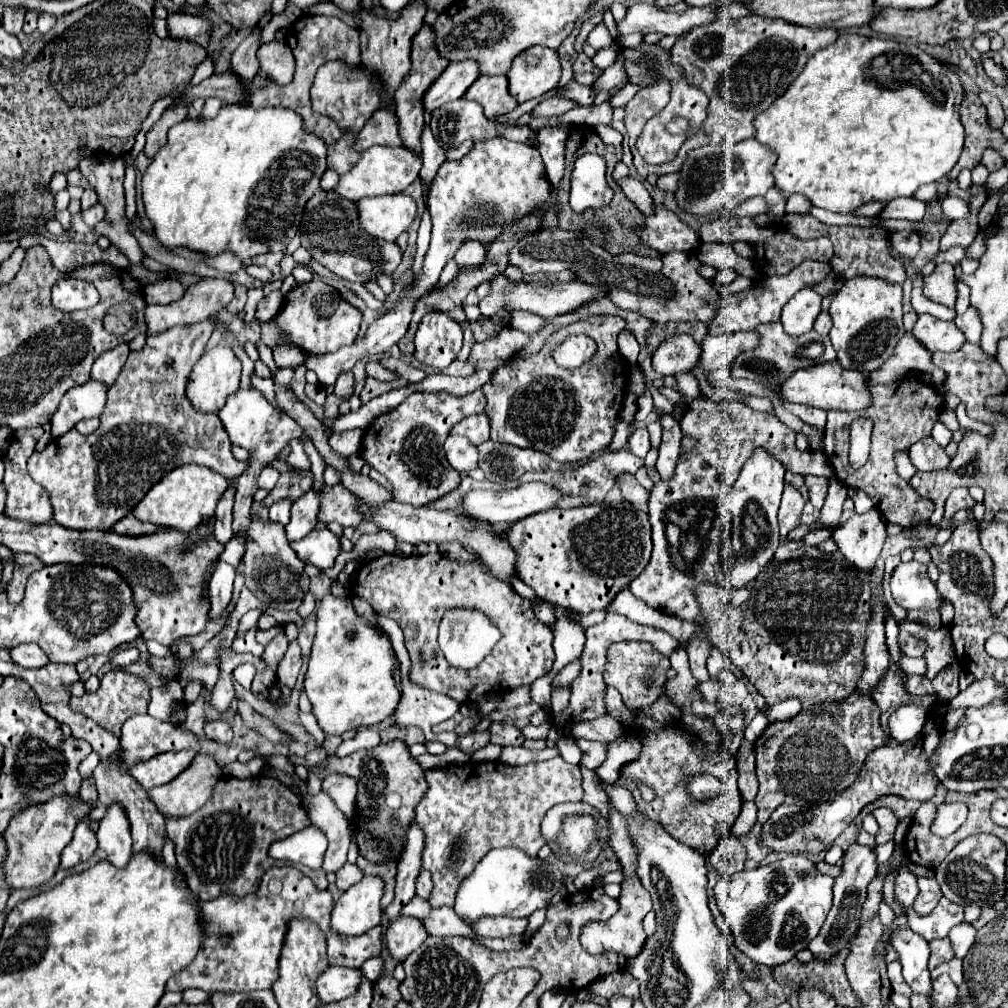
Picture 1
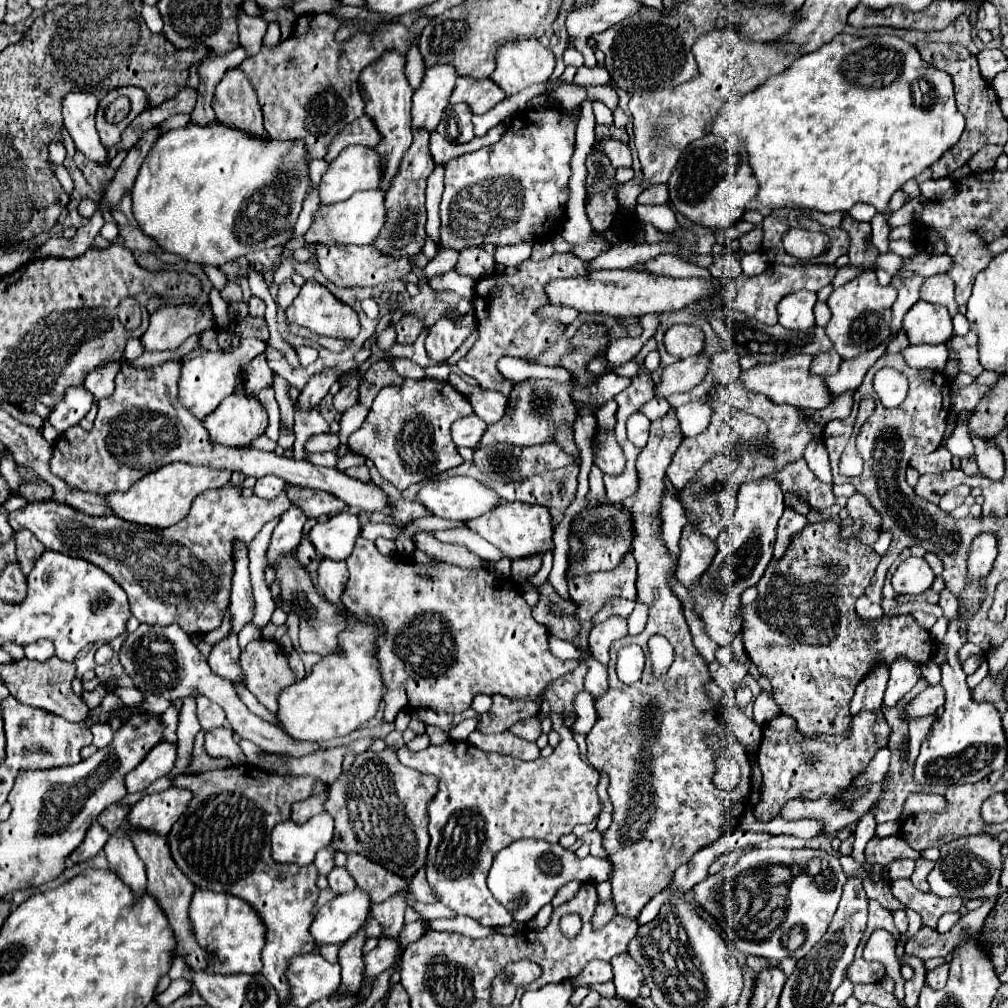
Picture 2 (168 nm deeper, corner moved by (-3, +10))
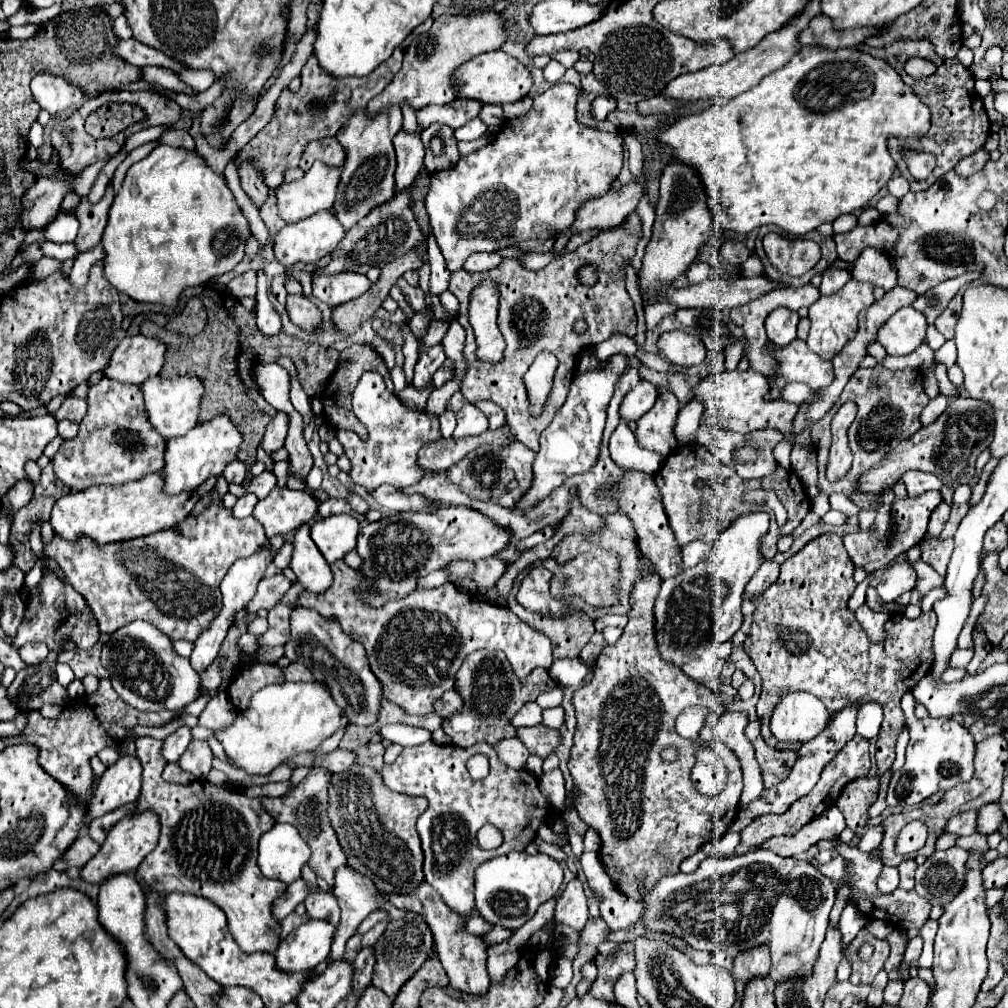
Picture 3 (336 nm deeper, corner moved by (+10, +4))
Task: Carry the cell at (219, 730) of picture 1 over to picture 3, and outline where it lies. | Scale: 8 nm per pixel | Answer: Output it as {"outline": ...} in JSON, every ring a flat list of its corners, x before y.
{"outline":[[192,740,186,752,182,754,182,758,178,760,178,764,184,770,192,772,196,778,206,778,212,768,212,758,214,756,206,740]]}

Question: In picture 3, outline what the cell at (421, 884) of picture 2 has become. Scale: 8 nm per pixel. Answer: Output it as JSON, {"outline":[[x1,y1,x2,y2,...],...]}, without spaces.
{"outline":[[422,882,422,886,418,886,414,890,414,894,422,902,422,916,428,922,428,926,432,928,434,942,438,948,438,958,440,958,440,962,450,978,450,984,458,990,466,990,472,994,484,994,490,986,490,976,486,970,486,946,484,946,484,942,478,940,478,936,460,930,460,924,464,922,464,918,454,914,442,902,442,898,438,898,438,892,432,886,426,886,426,882]]}

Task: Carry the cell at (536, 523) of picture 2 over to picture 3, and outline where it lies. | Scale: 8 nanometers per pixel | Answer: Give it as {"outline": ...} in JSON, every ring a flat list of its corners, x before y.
{"outline":[[446,506,446,508,438,508,434,512,424,512,424,514,384,516,378,522,372,522,372,524,360,528,356,550,364,558,362,572,366,574,366,578,372,580,372,590,386,598,402,598,416,588,418,576,426,576,432,570,440,570,450,560,464,558,470,562,478,562,482,558,490,558,496,552,500,552,500,548,506,548,510,542,512,542,512,532,498,526,496,522,492,522,480,510,472,510,468,506,450,506,450,508]]}

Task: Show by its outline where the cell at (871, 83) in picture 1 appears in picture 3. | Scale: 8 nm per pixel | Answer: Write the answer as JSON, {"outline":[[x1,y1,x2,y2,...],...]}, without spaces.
{"outline":[[804,46,798,56,794,56,782,70,768,74,766,78,760,80,754,88,738,94,726,104,712,104,700,114,694,116,684,116,676,120,666,132,660,134,660,140,668,146,674,148,674,160,686,162,698,170,698,174,704,180,706,194,708,194,708,208,714,216,714,230,716,234,722,232,738,232,738,234,748,234,754,228,760,228,764,224,774,224,778,226,784,234,792,236,804,236,806,232,814,230,822,222,832,222,840,214,856,214,864,210,870,202,872,196,878,194,882,186,892,178,896,170,896,162,892,160,888,152,888,138,898,136,898,138,924,138,930,130,930,108,916,96,916,92,902,82,900,74,892,64,886,60,880,60,876,56,870,56,866,52,860,52,856,48,842,48,842,50,830,50,830,48,820,48,820,46]]}

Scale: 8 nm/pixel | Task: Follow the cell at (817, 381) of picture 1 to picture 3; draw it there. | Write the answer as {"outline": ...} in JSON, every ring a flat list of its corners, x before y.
{"outline":[[732,370,732,372,720,372,710,374,698,382,694,388,694,396,704,402,704,416,702,424,708,424,712,428,728,428,736,432,750,432,760,428,776,428,780,432,790,430,790,422,794,420,794,414,798,412,798,406,786,400,768,400,770,392,770,380,768,376,748,370]]}

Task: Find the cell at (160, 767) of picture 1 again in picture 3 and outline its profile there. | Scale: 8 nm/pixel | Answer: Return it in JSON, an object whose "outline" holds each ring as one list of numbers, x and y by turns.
{"outline":[[122,756,116,764,108,766,100,776,98,786,88,804,86,822,106,812,116,810,122,804,134,802,142,788,142,762,138,756]]}

